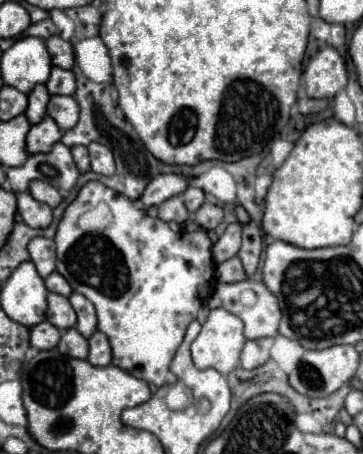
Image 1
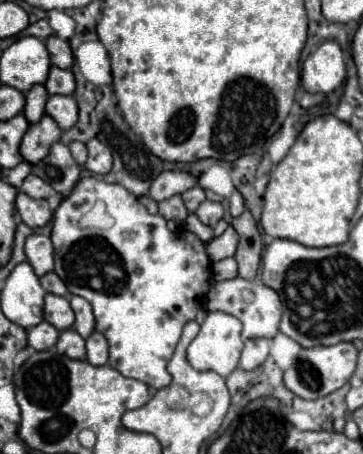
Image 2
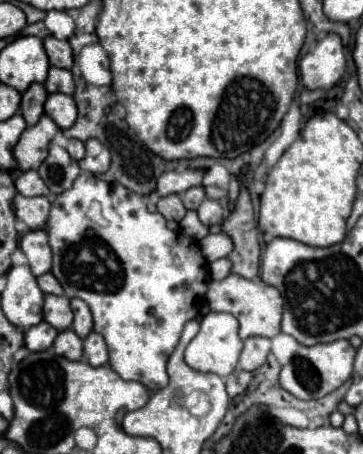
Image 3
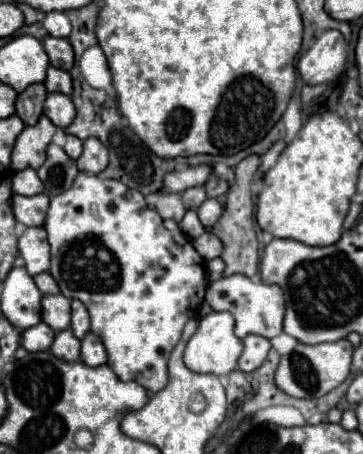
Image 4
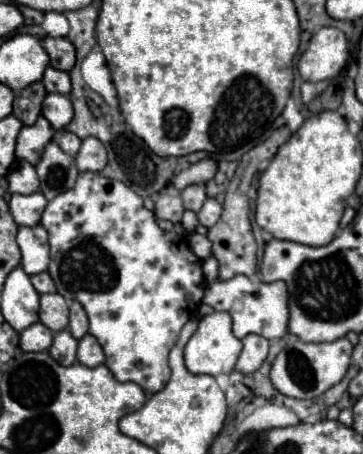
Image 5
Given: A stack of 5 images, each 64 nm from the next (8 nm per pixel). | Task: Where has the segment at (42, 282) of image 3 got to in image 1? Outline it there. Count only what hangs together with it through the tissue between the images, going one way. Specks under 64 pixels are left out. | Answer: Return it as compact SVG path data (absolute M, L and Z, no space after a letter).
M52 272L44 282L46 282L46 288L48 288L50 292L62 294L62 296L70 296L70 294L72 294L70 284L68 284L68 282L64 280L64 276L60 276L58 272Z

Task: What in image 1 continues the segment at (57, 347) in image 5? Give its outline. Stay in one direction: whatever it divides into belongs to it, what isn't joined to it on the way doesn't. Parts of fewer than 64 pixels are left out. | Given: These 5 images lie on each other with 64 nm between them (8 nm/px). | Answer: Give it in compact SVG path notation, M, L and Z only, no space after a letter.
M68 328L62 332L58 350L72 358L86 358L88 356L88 340L84 336L80 336L80 332L76 328Z

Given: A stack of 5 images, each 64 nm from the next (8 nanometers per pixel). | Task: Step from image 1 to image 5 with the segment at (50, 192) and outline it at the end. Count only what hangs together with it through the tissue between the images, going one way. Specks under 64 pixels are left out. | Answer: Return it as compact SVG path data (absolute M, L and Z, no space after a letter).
M20 162L18 168L10 170L8 174L8 188L14 194L34 194L40 188L36 168L28 162Z

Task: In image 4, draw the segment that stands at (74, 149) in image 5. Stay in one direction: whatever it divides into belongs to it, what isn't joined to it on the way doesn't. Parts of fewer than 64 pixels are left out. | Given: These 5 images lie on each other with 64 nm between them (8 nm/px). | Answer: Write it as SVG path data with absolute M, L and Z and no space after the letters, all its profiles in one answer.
M68 136L68 142L66 142L64 150L66 150L66 154L68 154L72 160L76 160L76 158L82 154L82 140L78 140L76 136Z

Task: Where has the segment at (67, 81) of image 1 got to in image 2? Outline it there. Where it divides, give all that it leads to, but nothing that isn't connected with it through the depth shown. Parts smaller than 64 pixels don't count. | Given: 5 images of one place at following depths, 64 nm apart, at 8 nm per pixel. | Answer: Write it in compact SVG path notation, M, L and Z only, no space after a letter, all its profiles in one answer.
M52 66L50 76L44 86L46 86L48 94L74 94L74 88L76 88L74 74L72 74L72 70L62 70L62 68Z

